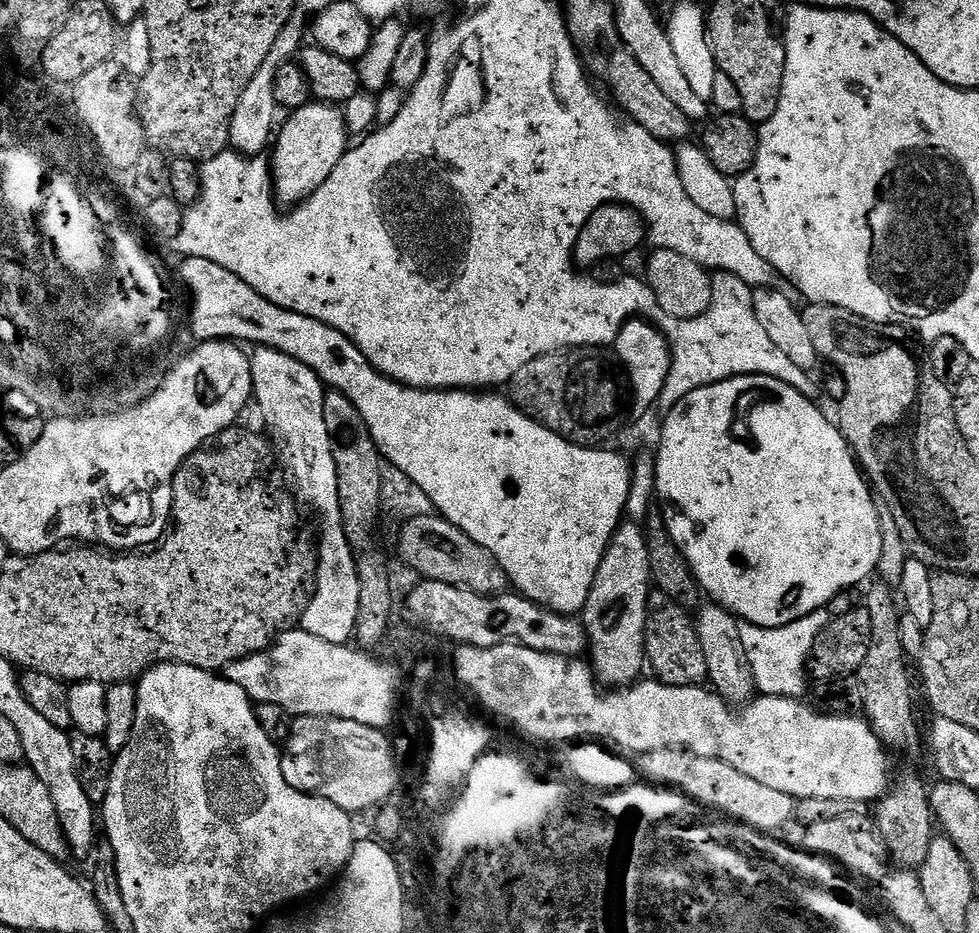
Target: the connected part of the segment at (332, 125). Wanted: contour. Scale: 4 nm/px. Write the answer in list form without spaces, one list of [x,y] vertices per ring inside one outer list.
[[[310,102],[289,116],[292,117],[285,124],[283,121],[279,125],[270,152],[270,184],[281,205],[295,206],[315,194],[322,182],[334,174],[338,162],[350,147],[350,137],[344,124],[344,113],[337,105]]]

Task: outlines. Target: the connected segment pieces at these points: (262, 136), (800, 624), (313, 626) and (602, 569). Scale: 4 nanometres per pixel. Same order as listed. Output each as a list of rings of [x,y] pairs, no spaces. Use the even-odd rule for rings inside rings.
[[[299,18],[289,20],[278,34],[278,38],[274,38],[274,46],[270,46],[270,54],[262,62],[258,74],[250,78],[250,86],[242,90],[242,98],[238,98],[238,106],[234,109],[234,118],[230,122],[230,134],[228,135],[231,147],[235,151],[243,152],[246,156],[258,156],[269,147],[274,136],[274,129],[278,124],[278,119],[276,120],[278,105],[274,98],[276,75],[281,66],[289,63],[301,51],[305,43],[303,42],[304,36],[306,40],[306,24],[303,24]]]
[[[820,608],[814,614],[806,614],[806,618],[798,618],[798,622],[777,628],[759,628],[756,624],[741,623],[742,650],[746,650],[746,658],[752,667],[752,678],[763,695],[793,698],[805,695],[803,692],[810,685],[808,656],[829,619],[827,608]]]
[[[257,347],[250,359],[254,404],[260,407],[260,416],[272,431],[271,439],[275,441],[279,463],[294,480],[302,504],[320,515],[316,574],[308,605],[304,607],[303,631],[314,634],[314,638],[322,638],[322,642],[348,644],[356,634],[360,569],[357,553],[352,551],[344,533],[340,479],[334,466],[334,450],[330,450],[330,433],[326,430],[326,385],[310,366],[302,366],[302,362],[290,358],[285,352]]]
[[[636,522],[621,523],[610,538],[606,554],[598,566],[598,574],[594,574],[594,586],[590,586],[590,598],[586,598],[586,606],[582,613],[584,631],[588,634],[590,656],[592,652],[590,664],[601,685],[619,690],[625,686],[631,686],[641,679],[640,671],[645,671],[646,668],[644,635],[650,611],[650,593],[653,588],[650,550],[645,529]]]

